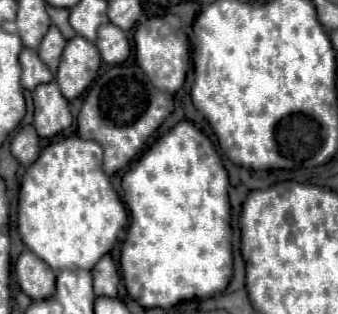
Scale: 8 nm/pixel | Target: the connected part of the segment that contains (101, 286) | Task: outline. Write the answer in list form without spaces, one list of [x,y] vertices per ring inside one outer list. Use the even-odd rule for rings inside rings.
[[[103,256],[97,266],[91,270],[93,274],[93,286],[95,286],[95,294],[97,296],[109,296],[115,298],[117,296],[117,284],[119,284],[119,274],[115,268],[115,262],[111,260],[111,256]]]

